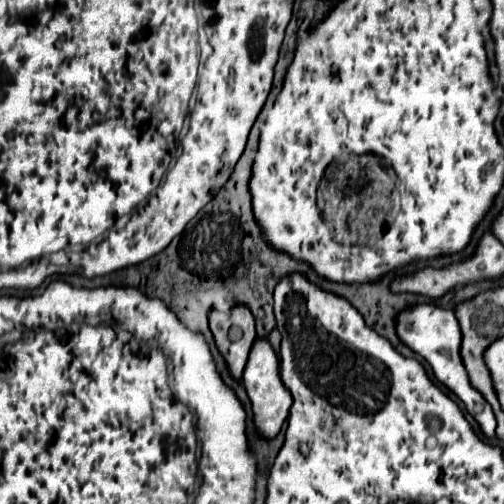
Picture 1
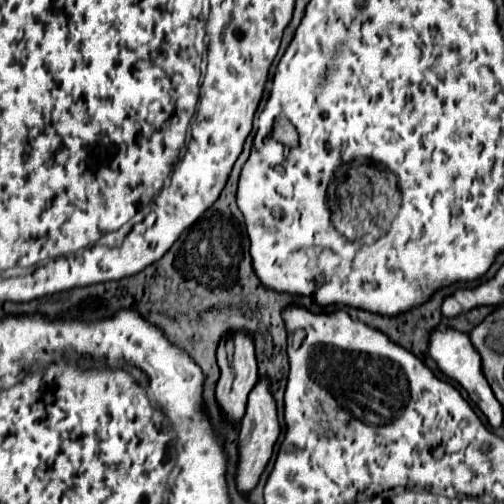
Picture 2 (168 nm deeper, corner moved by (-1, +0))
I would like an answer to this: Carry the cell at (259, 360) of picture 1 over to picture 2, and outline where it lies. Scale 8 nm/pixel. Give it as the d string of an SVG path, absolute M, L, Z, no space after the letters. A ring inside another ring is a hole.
M259 378L255 388L249 394L245 416L241 418L241 434L239 434L239 470L237 470L237 488L241 492L251 492L273 454L273 446L279 438L279 420L277 420L277 402L271 394L271 382L267 378Z

